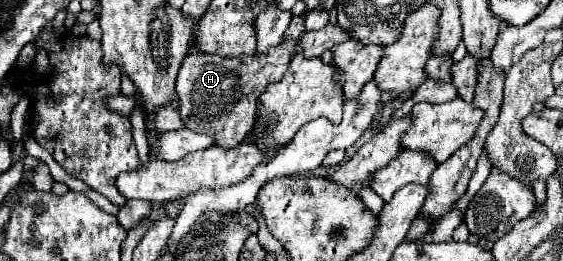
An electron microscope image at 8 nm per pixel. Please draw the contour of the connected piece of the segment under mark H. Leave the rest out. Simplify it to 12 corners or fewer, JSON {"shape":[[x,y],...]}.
{"shape":[[298,43],[264,57],[204,57],[190,47],[176,79],[186,129],[236,147],[258,95]]}

